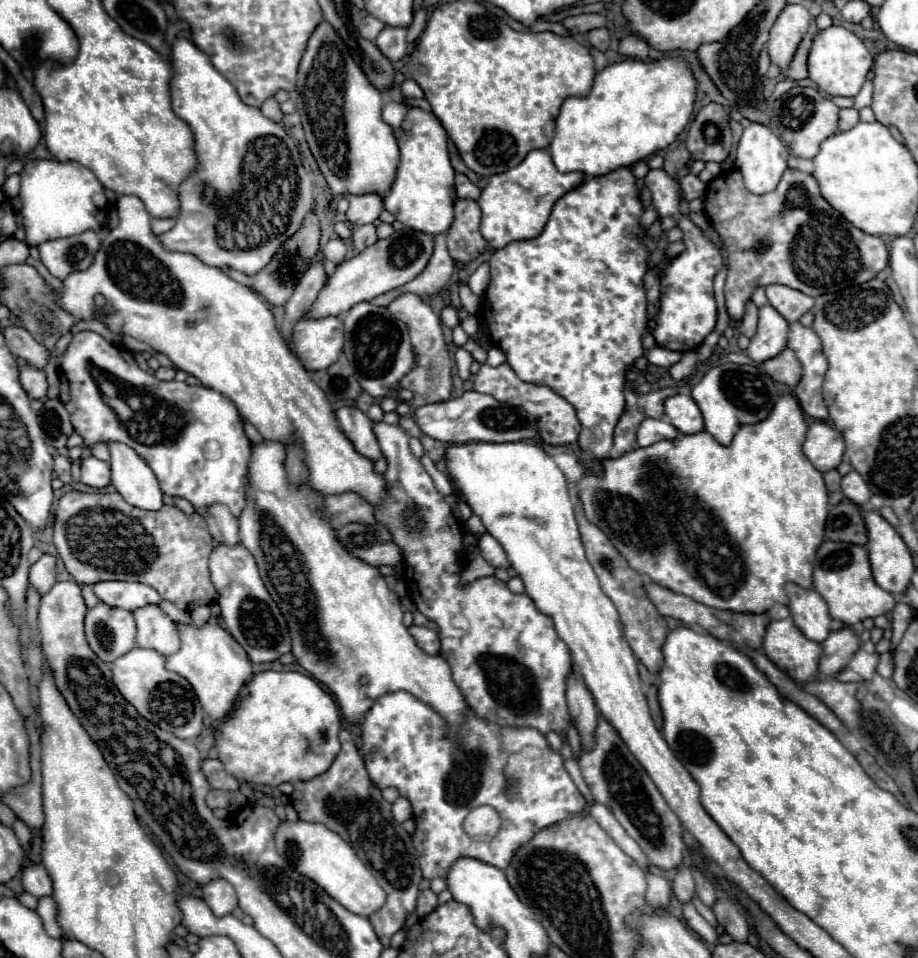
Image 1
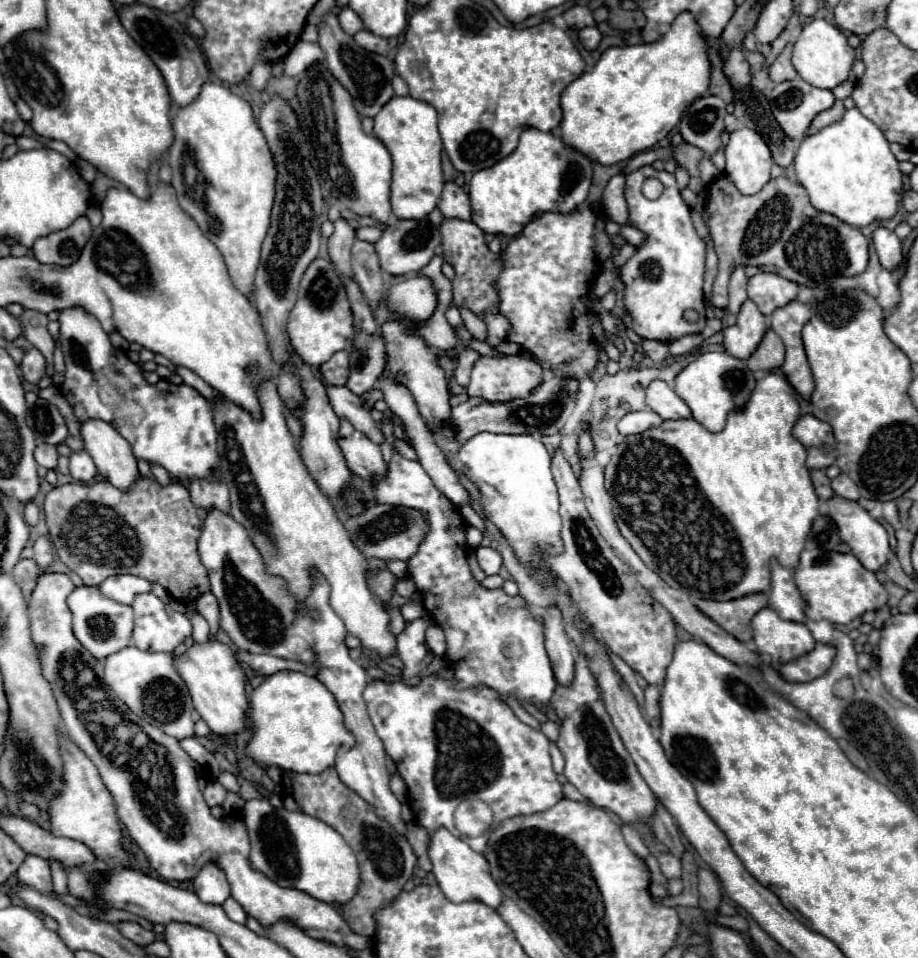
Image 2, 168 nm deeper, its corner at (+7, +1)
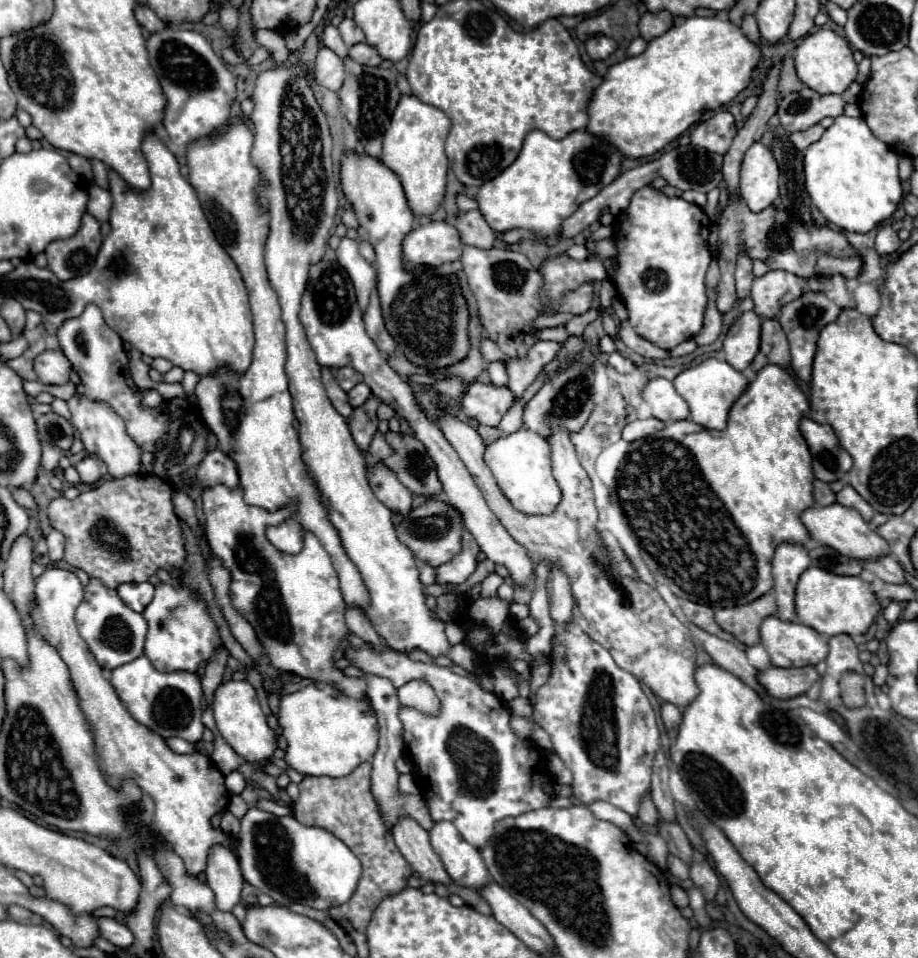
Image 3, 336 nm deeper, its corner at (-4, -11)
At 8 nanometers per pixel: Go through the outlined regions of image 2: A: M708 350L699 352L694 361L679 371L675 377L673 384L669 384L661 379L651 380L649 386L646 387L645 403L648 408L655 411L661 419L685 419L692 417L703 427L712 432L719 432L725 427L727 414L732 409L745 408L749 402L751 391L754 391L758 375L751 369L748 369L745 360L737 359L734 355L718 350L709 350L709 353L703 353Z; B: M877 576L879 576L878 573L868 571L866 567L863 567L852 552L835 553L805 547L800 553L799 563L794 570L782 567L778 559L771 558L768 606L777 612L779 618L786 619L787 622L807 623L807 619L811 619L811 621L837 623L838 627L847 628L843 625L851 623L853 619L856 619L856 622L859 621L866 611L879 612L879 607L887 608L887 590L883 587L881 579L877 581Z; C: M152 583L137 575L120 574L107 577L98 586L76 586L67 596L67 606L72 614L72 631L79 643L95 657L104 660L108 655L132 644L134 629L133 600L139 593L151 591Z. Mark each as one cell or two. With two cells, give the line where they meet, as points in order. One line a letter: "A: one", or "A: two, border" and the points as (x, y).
A: two, border (672, 385), (671, 387), (674, 392), (684, 402), (692, 416)
B: two, border (793, 570), (792, 579), (805, 604), (805, 615), (807, 618)
C: two, border (98, 586), (108, 597), (129, 605)

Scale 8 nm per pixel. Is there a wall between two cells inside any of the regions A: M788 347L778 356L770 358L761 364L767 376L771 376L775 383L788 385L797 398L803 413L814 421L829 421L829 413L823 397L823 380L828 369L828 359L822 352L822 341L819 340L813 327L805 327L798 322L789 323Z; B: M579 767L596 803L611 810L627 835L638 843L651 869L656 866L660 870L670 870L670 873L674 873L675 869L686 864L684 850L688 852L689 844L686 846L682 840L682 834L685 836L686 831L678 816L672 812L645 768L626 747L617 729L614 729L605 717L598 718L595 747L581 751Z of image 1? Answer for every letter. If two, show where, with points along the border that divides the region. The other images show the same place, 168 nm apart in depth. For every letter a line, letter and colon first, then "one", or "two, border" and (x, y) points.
A: two, border (788, 347), (794, 353), (801, 366), (800, 379), (793, 390)
B: one

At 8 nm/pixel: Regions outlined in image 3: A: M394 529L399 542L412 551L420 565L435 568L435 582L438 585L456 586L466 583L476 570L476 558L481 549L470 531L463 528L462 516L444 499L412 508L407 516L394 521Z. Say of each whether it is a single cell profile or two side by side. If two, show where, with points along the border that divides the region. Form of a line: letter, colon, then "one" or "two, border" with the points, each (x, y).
A: two, border (463, 528), (460, 534), (459, 551), (446, 562), (434, 567)

